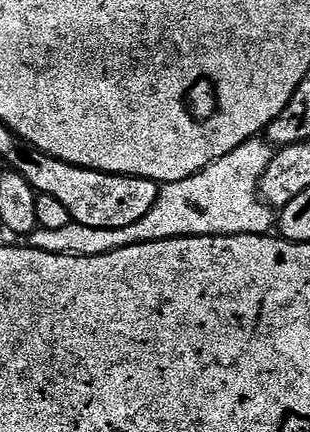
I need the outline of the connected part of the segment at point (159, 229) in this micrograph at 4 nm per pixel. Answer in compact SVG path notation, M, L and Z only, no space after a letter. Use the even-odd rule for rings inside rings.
M264 138L249 139L239 149L219 157L199 173L178 183L164 184L147 217L123 229L95 229L70 221L64 229L38 227L28 236L28 246L43 253L67 257L99 257L136 243L183 239L187 235L267 235L275 227L274 208L261 199L261 178L271 165L274 148ZM273 227L273 228L272 228Z

